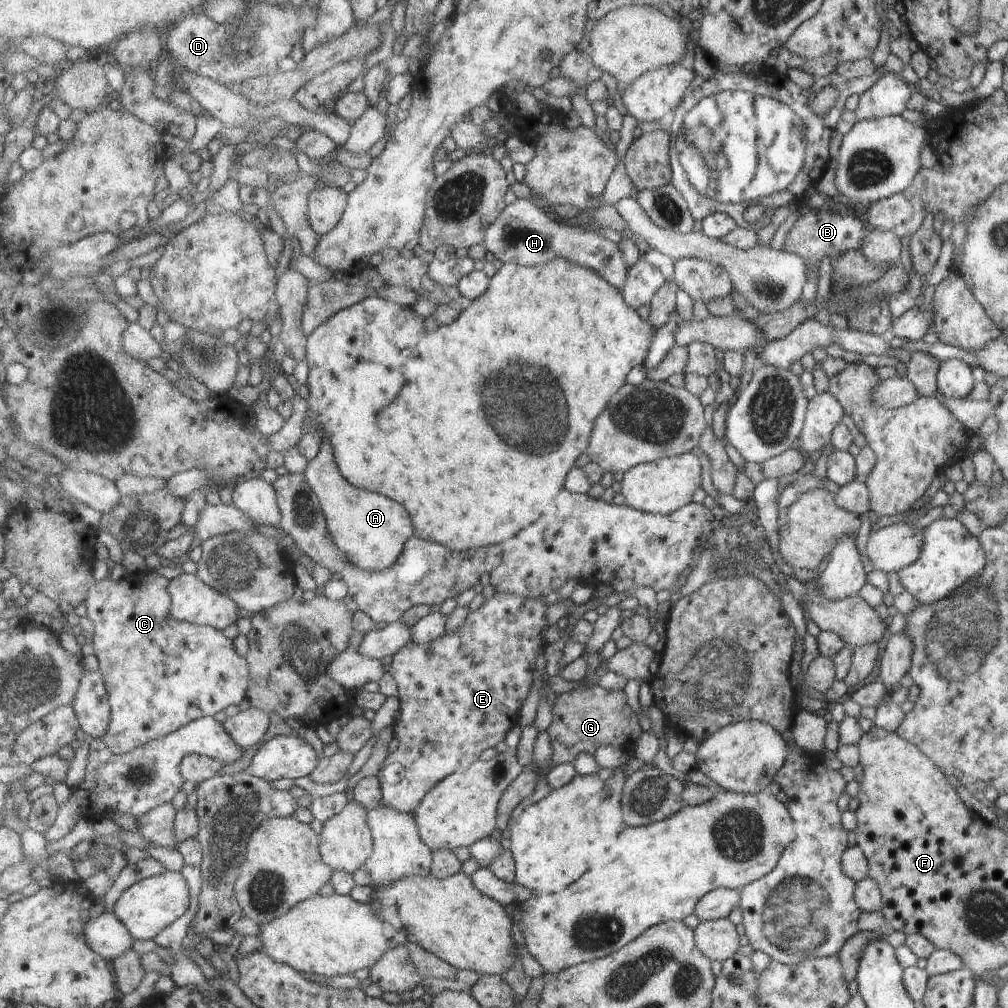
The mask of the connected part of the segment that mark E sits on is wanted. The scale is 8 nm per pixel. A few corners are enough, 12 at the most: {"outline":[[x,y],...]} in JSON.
{"outline":[[496,594],[394,656],[400,740],[378,776],[414,814],[507,740],[541,598]]}

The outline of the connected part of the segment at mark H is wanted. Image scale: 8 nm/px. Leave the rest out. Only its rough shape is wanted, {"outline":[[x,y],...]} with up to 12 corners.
{"outline":[[517,199],[484,244],[503,263],[558,259],[624,292],[621,245]]}

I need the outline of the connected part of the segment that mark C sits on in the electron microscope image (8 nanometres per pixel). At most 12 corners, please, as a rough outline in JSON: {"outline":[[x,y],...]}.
{"outline":[[155,572],[100,581],[88,617],[126,755],[249,696],[220,629]]}

